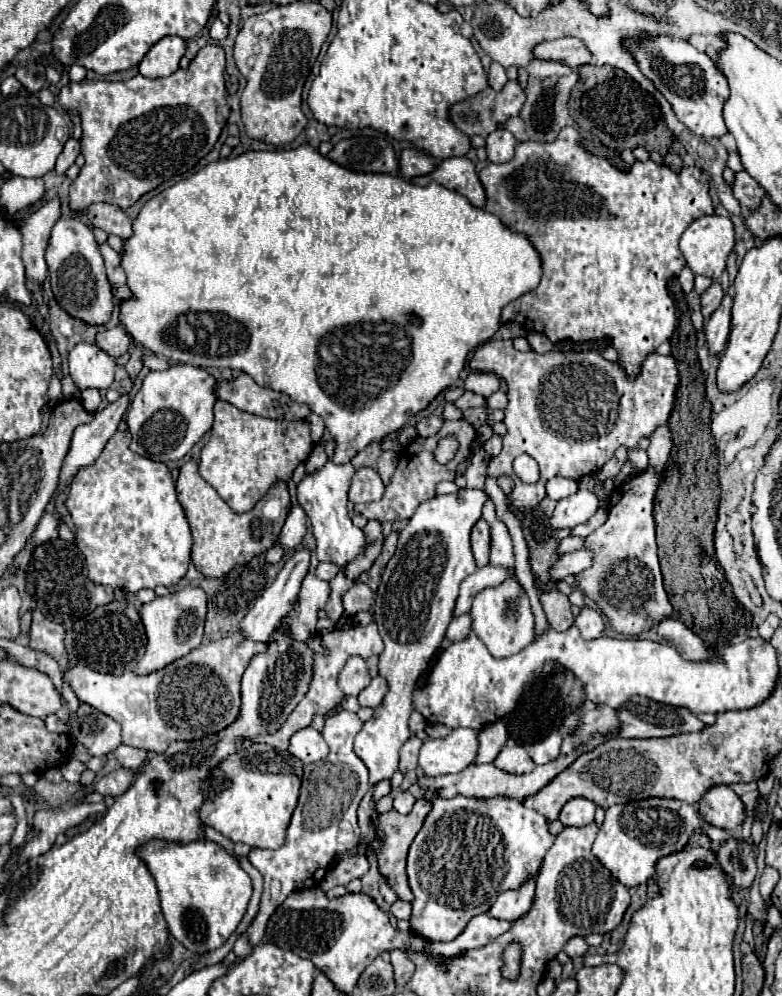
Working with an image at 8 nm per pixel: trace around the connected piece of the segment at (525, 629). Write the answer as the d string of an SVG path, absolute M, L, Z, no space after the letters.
M515 577L505 579L497 587L487 587L479 591L473 599L469 617L473 623L473 631L495 657L519 653L523 647L527 647L527 643L531 643L531 639L535 639L535 617L531 611L531 603Z

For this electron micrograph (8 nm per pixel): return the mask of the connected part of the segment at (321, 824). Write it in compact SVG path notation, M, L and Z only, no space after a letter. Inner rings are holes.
M343 709L325 719L325 729L321 735L329 745L329 755L323 761L305 765L299 803L291 815L289 835L285 843L281 845L281 849L251 849L251 853L247 855L249 863L265 879L259 913L255 915L253 923L247 929L251 945L261 943L269 917L273 915L275 907L285 901L287 895L299 889L317 887L323 881L335 857L359 845L361 833L357 827L357 807L363 795L369 791L367 767L353 751L353 739L361 731L361 727L363 721L357 717L357 713L349 713ZM273 881L279 883L279 897L275 905L271 893Z

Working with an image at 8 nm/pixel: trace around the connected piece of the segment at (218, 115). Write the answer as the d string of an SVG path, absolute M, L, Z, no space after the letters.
M205 45L187 69L177 69L169 77L149 79L137 75L117 83L85 79L81 83L65 85L59 93L59 103L63 109L79 111L83 125L81 147L85 155L85 165L69 189L69 209L73 213L85 213L93 203L109 203L121 209L129 209L145 193L157 189L167 179L191 171L213 149L229 117L223 73L225 51L219 45Z

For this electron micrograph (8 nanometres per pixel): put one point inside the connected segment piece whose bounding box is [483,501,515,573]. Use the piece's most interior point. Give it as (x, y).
(501, 547)

